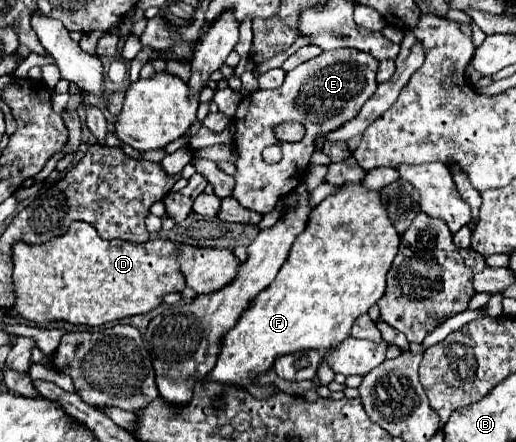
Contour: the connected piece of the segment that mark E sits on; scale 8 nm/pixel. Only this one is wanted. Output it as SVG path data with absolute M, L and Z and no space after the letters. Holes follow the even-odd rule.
M339 48L323 52L317 58L303 62L295 70L287 72L281 88L257 90L245 96L239 102L233 118L233 150L237 154L237 160L233 174L235 188L231 196L237 198L243 204L243 208L253 210L257 214L273 212L277 202L301 184L317 142L327 138L331 130L337 130L339 126L355 118L363 104L375 94L377 64L379 62L371 54L365 54L355 48ZM289 120L297 120L305 126L305 138L301 142L289 144L279 142L275 138L273 126ZM273 144L277 144L283 150L283 158L277 164L265 164L261 152L263 148Z

